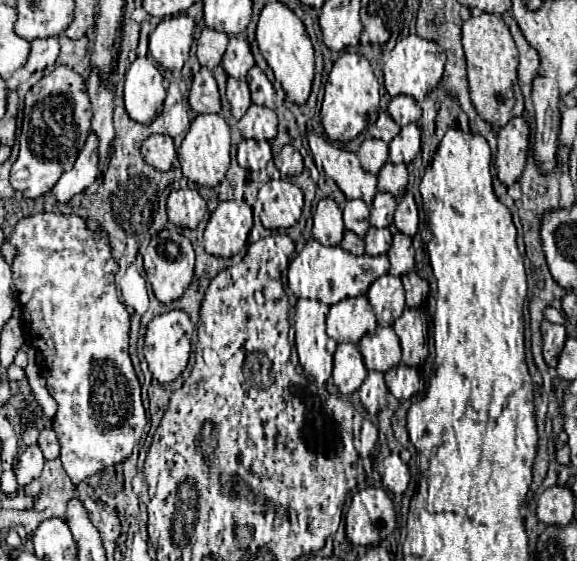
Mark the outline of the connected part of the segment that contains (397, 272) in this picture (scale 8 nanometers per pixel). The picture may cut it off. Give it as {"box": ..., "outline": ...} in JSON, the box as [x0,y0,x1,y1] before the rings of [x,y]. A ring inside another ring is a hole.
{"box":[387,232,413,276],"outline":[[[397,232],[393,236],[393,242],[391,242],[391,248],[387,252],[389,256],[389,262],[391,262],[391,268],[389,268],[389,274],[393,276],[403,276],[405,270],[413,270],[413,244],[411,244],[411,238],[407,234],[401,234]]]}

